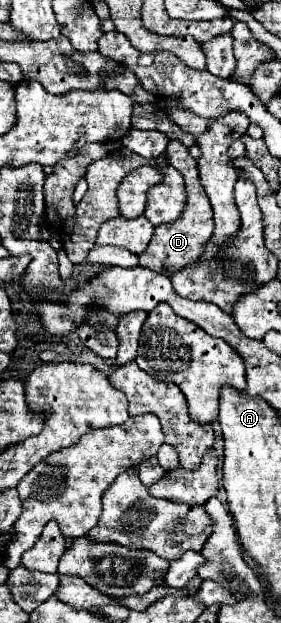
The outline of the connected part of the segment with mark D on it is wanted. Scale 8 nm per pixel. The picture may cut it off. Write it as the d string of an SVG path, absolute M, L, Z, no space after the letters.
M171 140L167 144L165 154L167 154L167 162L173 168L177 168L185 178L187 202L185 202L185 210L181 212L181 216L175 222L155 226L155 232L153 232L151 242L147 244L147 250L143 254L139 254L139 266L149 268L149 270L159 272L159 274L165 274L165 276L171 276L173 272L181 270L183 266L191 264L193 260L197 260L201 256L205 242L213 234L213 210L211 210L209 198L207 198L207 194L199 182L197 160L189 154L189 150L179 140Z

